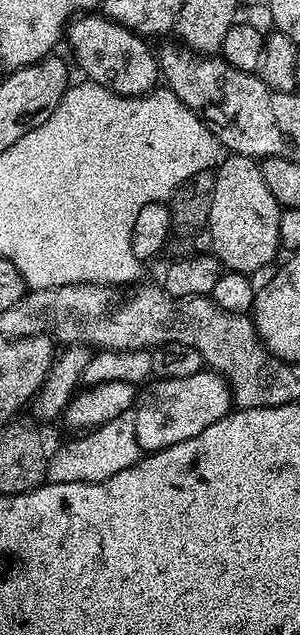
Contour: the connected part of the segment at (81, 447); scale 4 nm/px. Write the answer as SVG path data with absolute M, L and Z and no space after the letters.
M132 410L119 413L105 424L93 430L74 434L62 447L52 448L47 465L46 480L51 483L98 483L131 469L141 458L143 452L135 433L136 414Z

